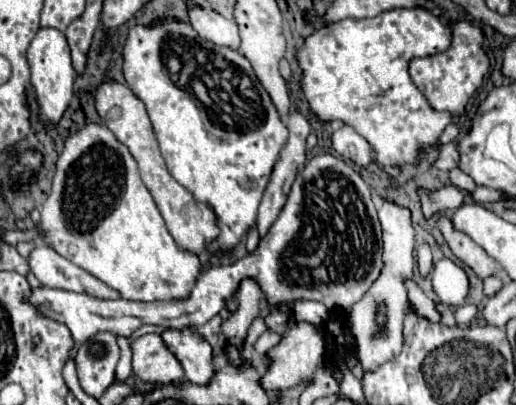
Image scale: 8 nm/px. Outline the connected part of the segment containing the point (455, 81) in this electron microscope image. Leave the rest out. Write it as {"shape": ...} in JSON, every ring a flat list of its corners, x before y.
{"shape":[[454,21,452,25,452,43,446,51,432,55,432,57,420,57,410,61,410,77,414,85,424,93,430,107,436,111,448,111,452,115,462,115,468,99,474,95,474,91,482,85,484,77,490,71,490,59,484,51,484,31,470,21]]}

